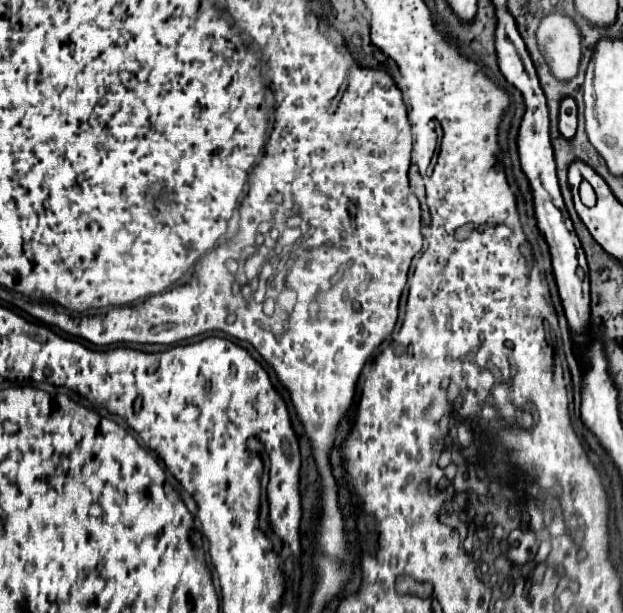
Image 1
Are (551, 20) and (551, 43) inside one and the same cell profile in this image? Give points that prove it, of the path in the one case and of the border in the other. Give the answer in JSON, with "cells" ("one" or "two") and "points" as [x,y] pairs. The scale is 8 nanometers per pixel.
{"cells":"one","points":[[559,35]]}

